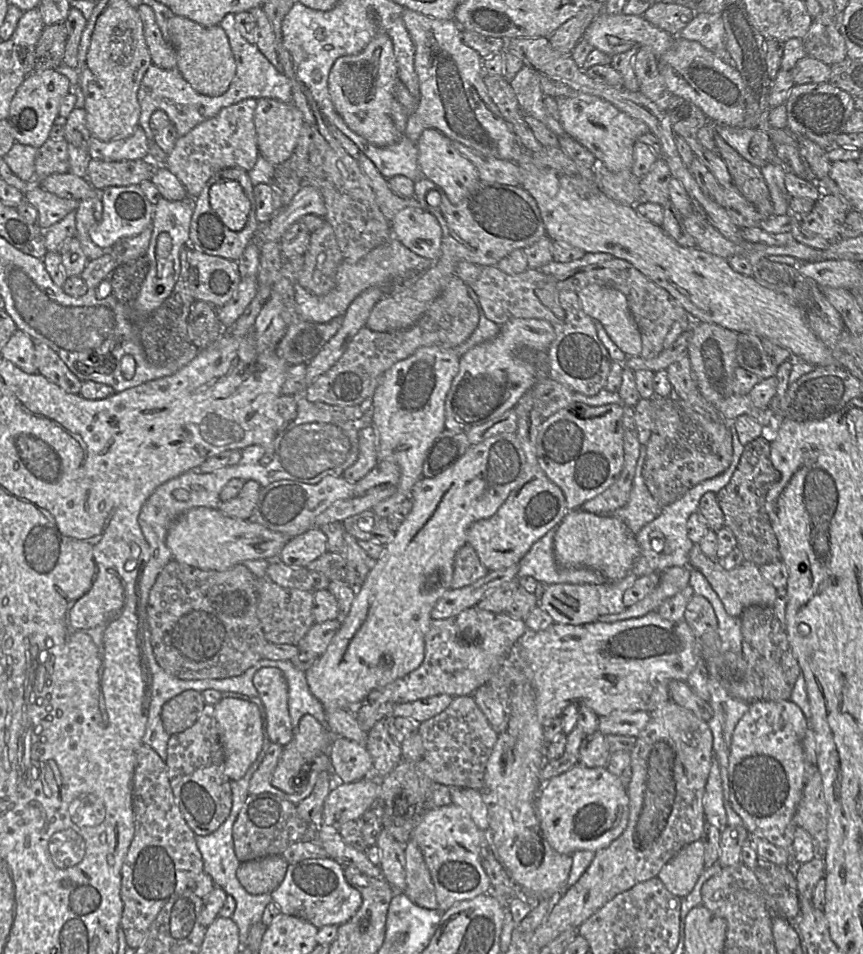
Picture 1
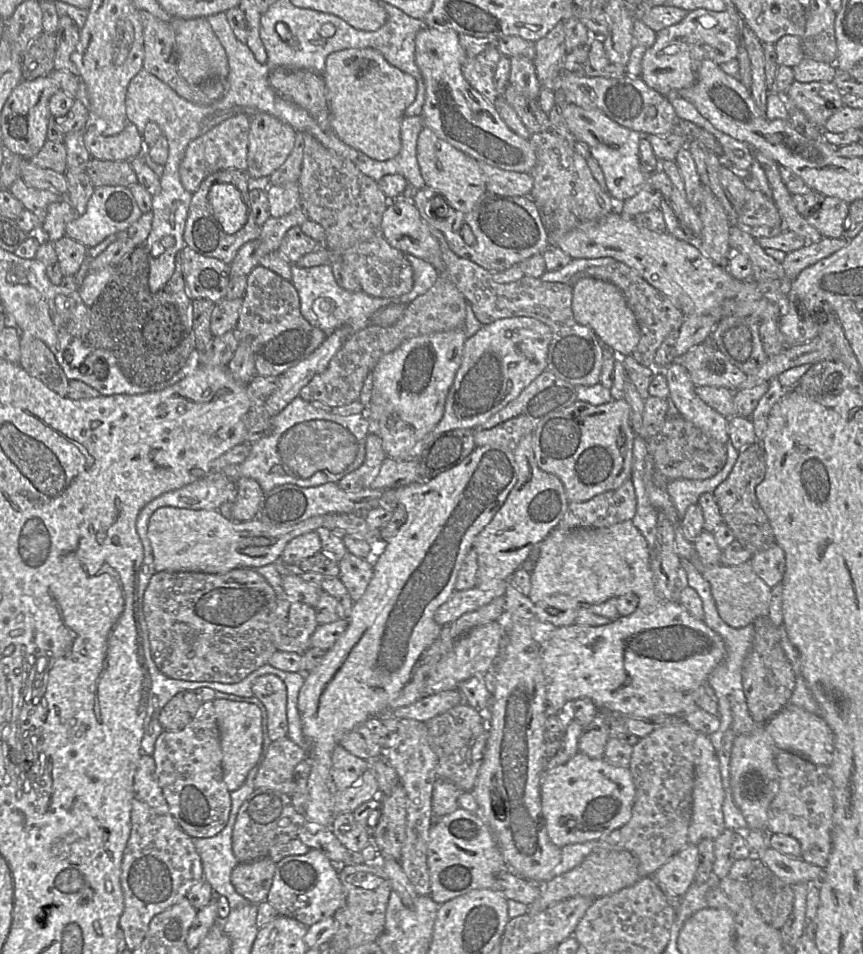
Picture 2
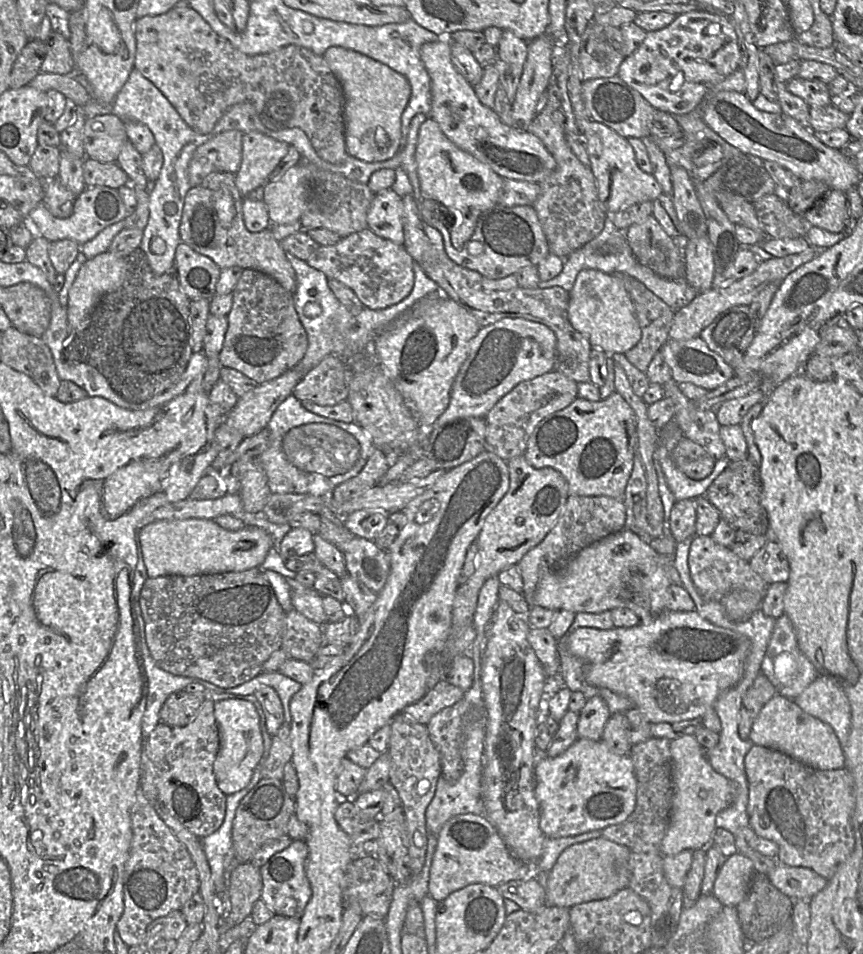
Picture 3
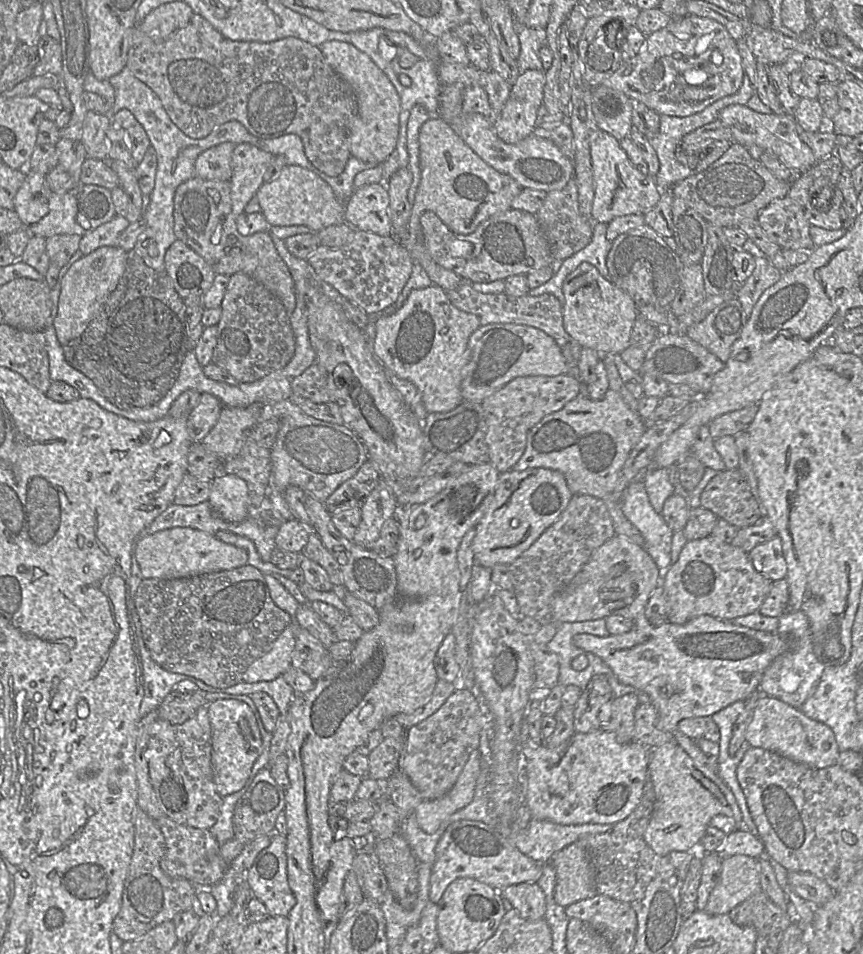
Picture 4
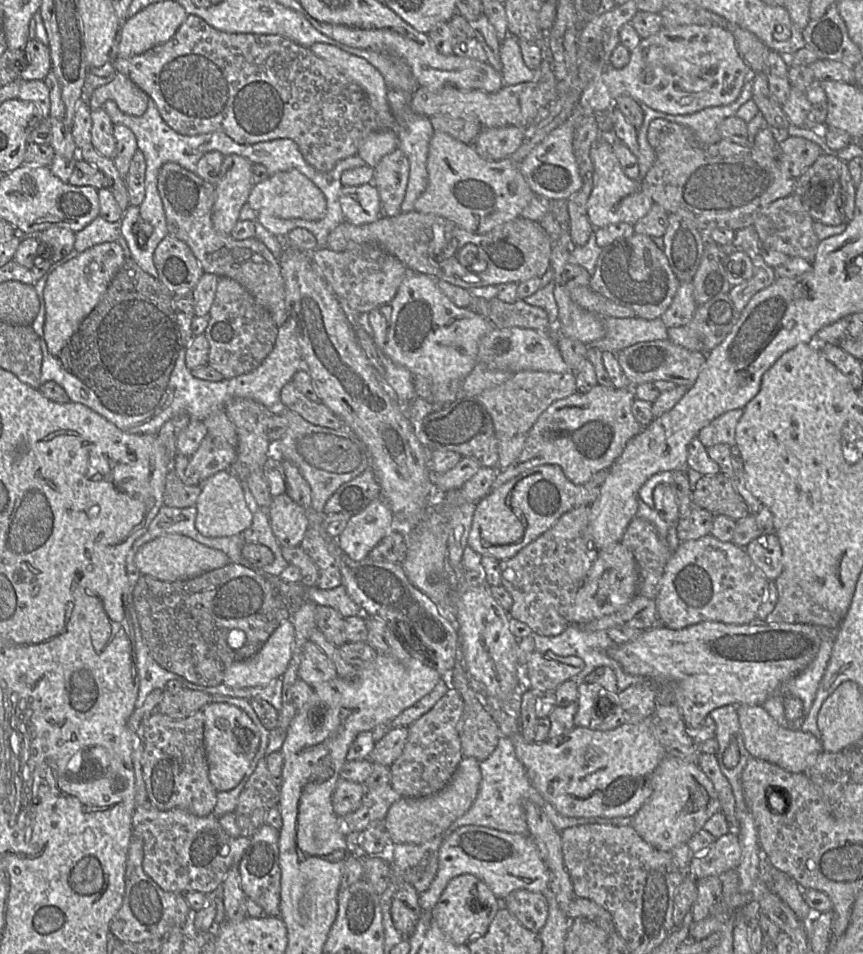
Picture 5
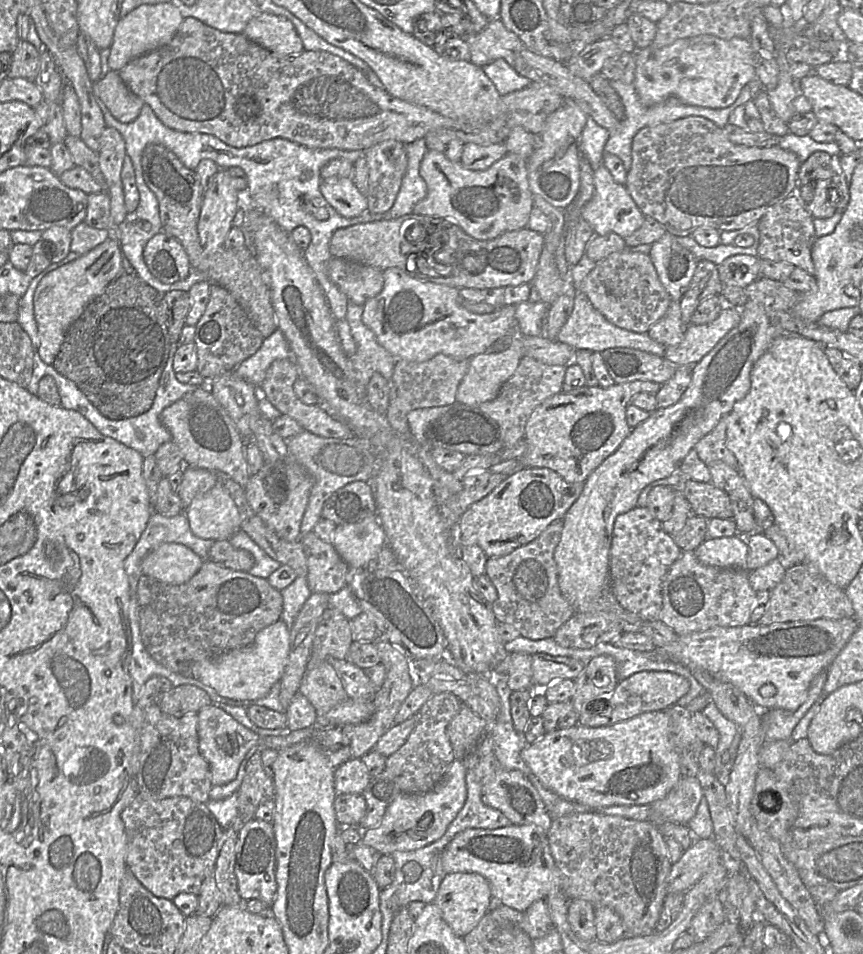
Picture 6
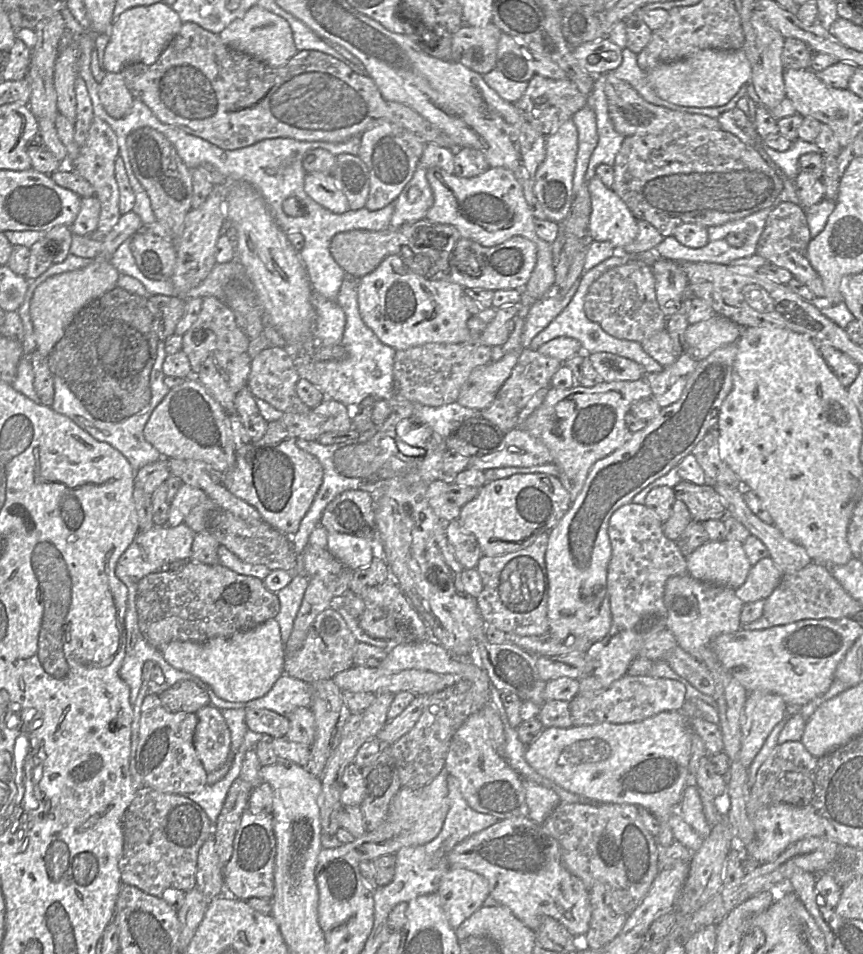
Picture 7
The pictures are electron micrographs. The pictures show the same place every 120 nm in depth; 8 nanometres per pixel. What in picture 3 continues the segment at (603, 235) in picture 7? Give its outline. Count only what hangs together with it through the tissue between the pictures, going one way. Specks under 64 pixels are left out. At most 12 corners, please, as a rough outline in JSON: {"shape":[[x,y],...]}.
{"shape":[[591,119],[582,138],[608,214],[663,193],[627,138]]}

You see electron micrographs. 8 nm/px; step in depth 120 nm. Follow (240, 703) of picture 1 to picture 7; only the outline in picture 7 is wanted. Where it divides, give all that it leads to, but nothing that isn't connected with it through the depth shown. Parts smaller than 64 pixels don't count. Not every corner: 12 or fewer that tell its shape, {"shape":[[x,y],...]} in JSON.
{"shape":[[220,709],[198,710],[194,747],[206,773],[231,762]]}

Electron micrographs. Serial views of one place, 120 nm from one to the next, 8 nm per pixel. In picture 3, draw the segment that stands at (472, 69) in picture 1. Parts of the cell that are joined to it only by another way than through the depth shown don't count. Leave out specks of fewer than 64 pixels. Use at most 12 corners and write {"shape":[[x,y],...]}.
{"shape":[[448,37],[420,59],[442,133],[503,179],[541,183],[556,162],[501,122],[451,61]]}

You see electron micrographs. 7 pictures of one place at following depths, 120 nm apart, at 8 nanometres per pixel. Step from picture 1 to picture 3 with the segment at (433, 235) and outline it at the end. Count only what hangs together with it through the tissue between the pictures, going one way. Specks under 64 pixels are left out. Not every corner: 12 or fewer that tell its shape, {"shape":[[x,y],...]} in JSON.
{"shape":[[391,189],[374,194],[368,229],[404,243],[402,197]]}

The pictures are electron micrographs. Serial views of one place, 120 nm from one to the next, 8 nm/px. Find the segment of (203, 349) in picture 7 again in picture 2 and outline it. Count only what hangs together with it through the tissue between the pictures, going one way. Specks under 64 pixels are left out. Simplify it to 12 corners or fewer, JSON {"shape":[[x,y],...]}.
{"shape":[[249,273],[239,343],[256,375],[279,376],[327,337],[303,317],[292,282]]}

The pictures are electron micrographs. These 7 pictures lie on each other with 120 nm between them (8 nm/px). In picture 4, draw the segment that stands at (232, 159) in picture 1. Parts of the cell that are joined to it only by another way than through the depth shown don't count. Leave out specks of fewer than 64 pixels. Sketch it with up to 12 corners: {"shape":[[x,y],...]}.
{"shape":[[224,142],[202,152],[195,176],[229,181],[235,147]]}

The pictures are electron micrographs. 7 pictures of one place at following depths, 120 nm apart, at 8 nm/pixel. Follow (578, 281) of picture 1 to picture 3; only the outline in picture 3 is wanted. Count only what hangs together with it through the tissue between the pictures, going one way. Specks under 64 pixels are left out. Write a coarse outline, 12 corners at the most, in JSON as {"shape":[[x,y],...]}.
{"shape":[[620,275],[634,304],[639,342],[625,356],[646,372],[670,340],[676,311],[639,280]]}

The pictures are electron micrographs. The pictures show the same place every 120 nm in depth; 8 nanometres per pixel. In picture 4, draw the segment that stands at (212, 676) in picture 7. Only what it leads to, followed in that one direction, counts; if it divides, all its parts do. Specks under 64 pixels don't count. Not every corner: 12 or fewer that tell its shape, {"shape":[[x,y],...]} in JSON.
{"shape":[[295,622],[243,674],[243,682],[272,681],[290,667]]}

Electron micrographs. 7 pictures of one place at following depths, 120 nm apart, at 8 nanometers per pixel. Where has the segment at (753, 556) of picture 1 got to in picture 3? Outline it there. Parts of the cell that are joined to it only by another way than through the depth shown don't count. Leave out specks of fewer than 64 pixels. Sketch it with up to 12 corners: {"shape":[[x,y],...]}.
{"shape":[[731,462],[705,496],[735,530],[770,536],[760,468]]}

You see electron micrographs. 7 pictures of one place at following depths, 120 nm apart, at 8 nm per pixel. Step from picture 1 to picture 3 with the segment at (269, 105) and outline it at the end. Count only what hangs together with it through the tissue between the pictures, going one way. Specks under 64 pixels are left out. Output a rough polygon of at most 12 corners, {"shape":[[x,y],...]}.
{"shape":[[244,134],[235,174],[243,198],[266,183],[289,144]]}

